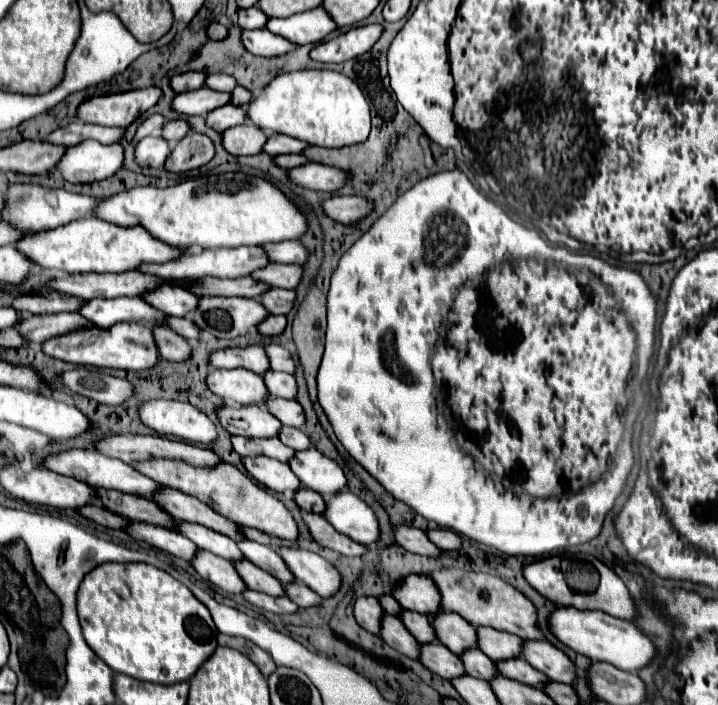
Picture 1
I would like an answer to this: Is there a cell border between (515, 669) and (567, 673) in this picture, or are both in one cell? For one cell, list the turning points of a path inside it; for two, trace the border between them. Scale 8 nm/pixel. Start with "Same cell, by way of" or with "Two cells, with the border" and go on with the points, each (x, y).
Two cells, with the border (521, 657), (531, 664), (533, 668), (547, 676), (549, 680)

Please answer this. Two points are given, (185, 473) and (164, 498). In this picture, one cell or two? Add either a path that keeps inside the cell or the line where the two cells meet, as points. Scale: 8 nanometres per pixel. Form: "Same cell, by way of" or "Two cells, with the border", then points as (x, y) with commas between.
Two cells, with the border (160, 485), (170, 486), (185, 494), (195, 496), (195, 498), (211, 506), (215, 512), (221, 513), (221, 516)

